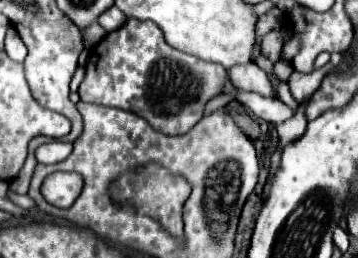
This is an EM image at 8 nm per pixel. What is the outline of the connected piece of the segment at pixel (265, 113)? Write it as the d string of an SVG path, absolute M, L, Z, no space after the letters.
M226 77L226 83L222 87L222 93L232 93L234 99L240 101L244 107L248 107L256 117L260 117L260 119L264 119L268 123L274 123L274 125L280 125L280 123L288 121L296 113L296 109L288 107L280 99L268 99L268 97L262 97L258 93L234 89L230 77Z

